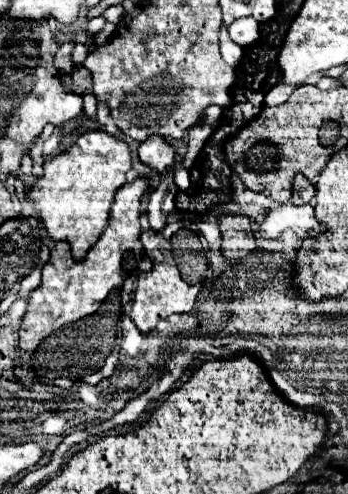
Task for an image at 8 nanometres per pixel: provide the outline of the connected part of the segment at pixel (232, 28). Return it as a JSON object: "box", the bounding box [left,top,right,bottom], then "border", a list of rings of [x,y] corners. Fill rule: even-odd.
{"box":[229,17,259,45],"border":[[[239,17],[229,27],[229,35],[239,45],[253,45],[259,39],[259,25],[253,17]]]}

